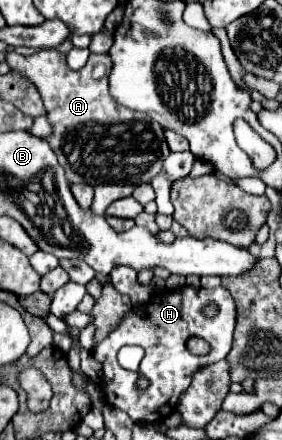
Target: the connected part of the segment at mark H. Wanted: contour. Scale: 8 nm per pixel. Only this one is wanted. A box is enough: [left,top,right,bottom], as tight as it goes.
[93,285,235,423]

